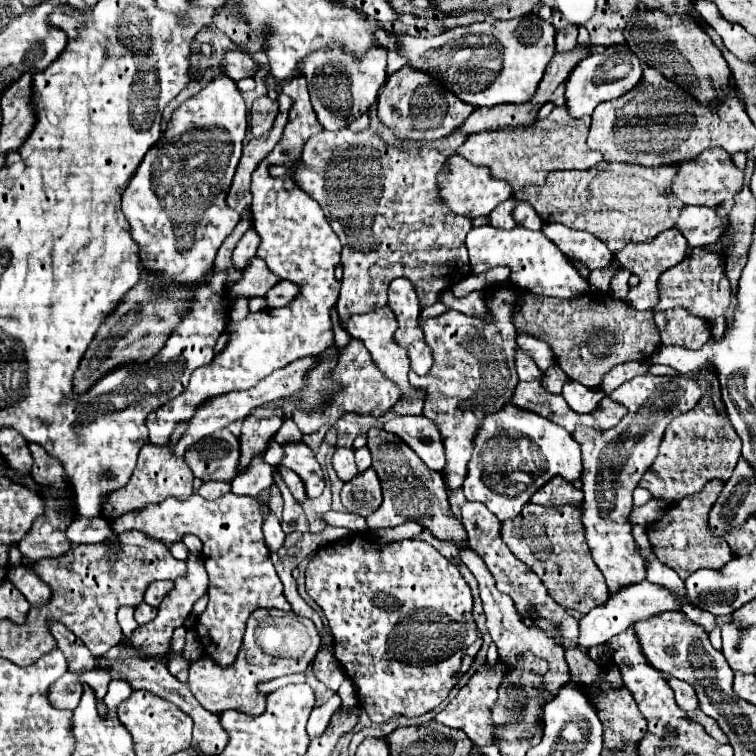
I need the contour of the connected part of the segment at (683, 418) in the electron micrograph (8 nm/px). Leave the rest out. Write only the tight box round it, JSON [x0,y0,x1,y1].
[640,371,740,503]

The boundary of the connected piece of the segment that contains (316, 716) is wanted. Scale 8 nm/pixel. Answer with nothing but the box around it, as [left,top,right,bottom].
[308,695,340,739]

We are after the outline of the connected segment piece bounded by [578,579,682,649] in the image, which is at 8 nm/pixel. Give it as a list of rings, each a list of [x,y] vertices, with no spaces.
[[[642,581],[638,585],[630,585],[620,589],[614,597],[608,597],[606,605],[592,609],[589,613],[580,619],[580,637],[578,643],[586,649],[600,645],[600,643],[608,643],[614,635],[618,635],[620,631],[626,631],[632,621],[642,621],[644,617],[654,617],[658,613],[666,613],[666,611],[682,611],[682,601],[676,593],[672,593],[670,589],[650,583],[650,581]]]

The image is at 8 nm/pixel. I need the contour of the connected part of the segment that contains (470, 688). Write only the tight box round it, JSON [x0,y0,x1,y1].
[436,663,506,745]

